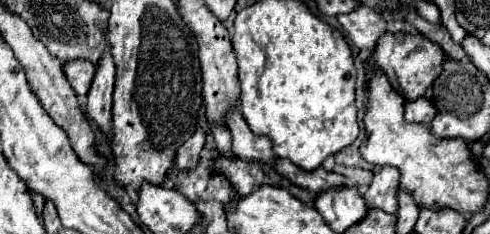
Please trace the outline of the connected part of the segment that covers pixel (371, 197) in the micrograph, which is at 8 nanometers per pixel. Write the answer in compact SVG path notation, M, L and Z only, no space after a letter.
M381 167L375 169L369 191L365 193L365 201L369 209L383 209L387 213L397 213L397 193L399 193L399 177L397 169Z

